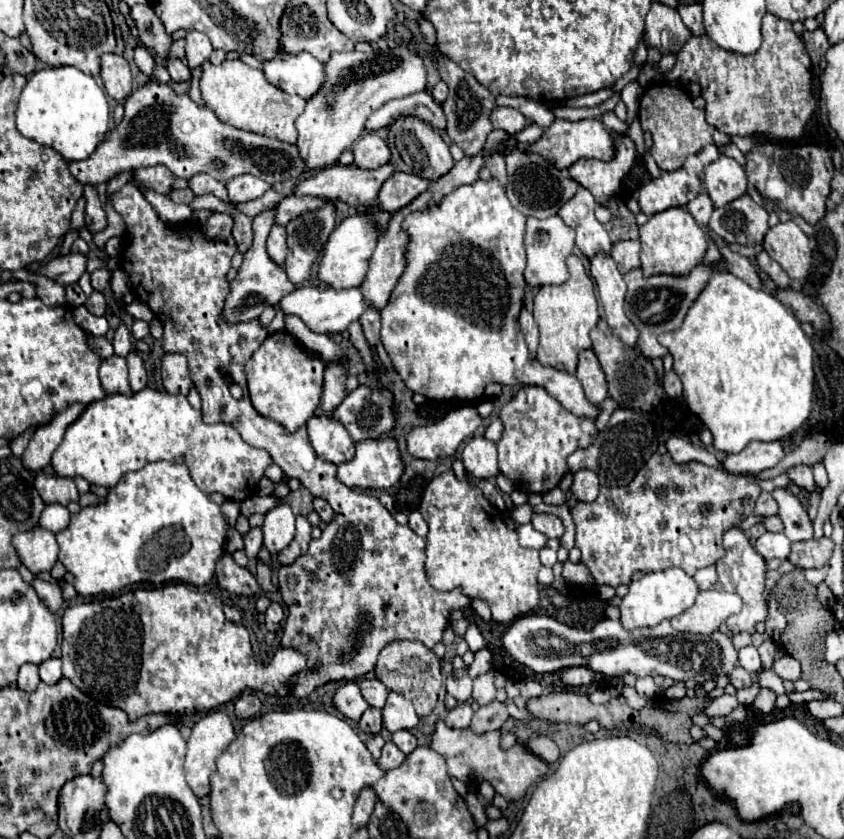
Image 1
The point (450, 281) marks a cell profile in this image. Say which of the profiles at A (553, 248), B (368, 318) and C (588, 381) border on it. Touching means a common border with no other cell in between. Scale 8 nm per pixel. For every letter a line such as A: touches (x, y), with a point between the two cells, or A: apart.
A: touches (525, 252)
B: touches (380, 327)
C: touches (583, 391)

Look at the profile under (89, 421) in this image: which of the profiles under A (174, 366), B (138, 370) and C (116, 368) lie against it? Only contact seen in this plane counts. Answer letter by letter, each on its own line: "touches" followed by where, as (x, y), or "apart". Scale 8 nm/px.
A: touches (174, 393)
B: touches (141, 389)
C: touches (121, 394)

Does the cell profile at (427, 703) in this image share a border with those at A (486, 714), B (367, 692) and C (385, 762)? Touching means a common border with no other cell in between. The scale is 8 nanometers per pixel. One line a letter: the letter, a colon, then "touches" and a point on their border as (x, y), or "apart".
A: apart
B: touches (383, 683)
C: apart

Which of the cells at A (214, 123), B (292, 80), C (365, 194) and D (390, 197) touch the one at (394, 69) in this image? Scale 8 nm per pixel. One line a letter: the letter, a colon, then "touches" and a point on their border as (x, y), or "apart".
A: touches (302, 156)
B: touches (321, 85)
C: touches (325, 166)
D: apart

